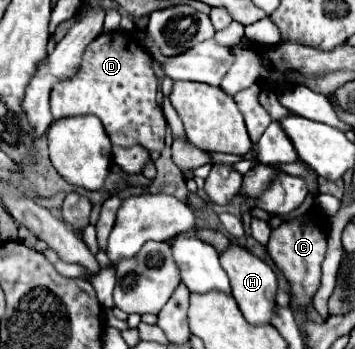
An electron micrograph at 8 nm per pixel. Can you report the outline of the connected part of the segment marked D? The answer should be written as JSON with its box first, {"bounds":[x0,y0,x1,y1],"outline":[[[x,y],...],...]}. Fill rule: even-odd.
{"bounds":[50,33,166,153],"outline":[[[102,33],[86,47],[78,73],[56,85],[50,95],[52,115],[56,121],[78,115],[96,115],[114,145],[140,145],[160,153],[164,149],[166,117],[158,101],[158,79],[152,71],[152,55],[128,35],[134,33]]]}

